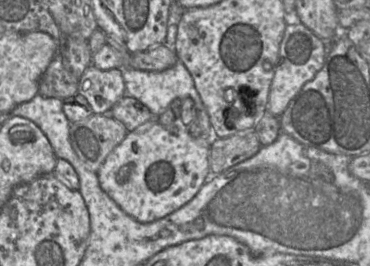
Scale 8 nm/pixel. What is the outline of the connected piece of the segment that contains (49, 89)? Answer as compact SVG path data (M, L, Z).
M58 50L39 83L39 95L61 100L78 93L79 78L68 71L63 64L63 57Z

